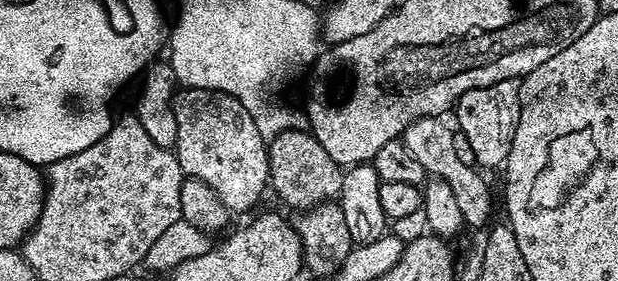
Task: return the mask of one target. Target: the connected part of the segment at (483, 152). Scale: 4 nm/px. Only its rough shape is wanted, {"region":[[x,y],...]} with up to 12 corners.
{"region":[[516,79],[467,89],[456,130],[478,168],[504,168],[519,125]]}

